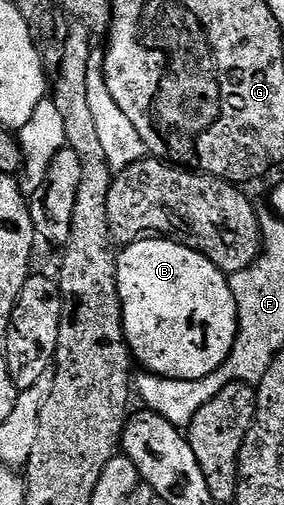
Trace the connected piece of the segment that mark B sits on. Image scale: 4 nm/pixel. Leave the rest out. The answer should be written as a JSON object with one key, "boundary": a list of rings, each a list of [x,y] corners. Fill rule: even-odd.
{"boundary":[[[144,237],[135,243],[126,244],[118,252],[115,268],[117,269],[117,289],[123,310],[123,335],[127,339],[127,350],[130,351],[132,360],[138,366],[139,363],[143,366],[144,372],[159,375],[162,379],[204,379],[230,357],[231,351],[235,347],[235,334],[239,332],[239,310],[231,292],[228,276],[224,275],[221,269],[217,269],[217,265],[213,265],[213,261],[209,261],[209,257],[205,257],[199,251],[193,250],[192,247],[186,247],[184,243],[170,237]]]}

